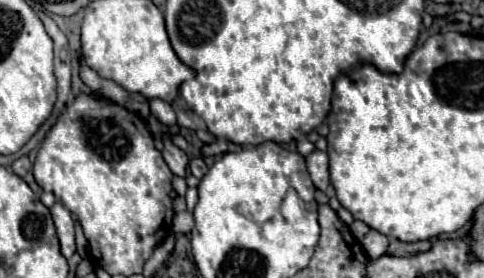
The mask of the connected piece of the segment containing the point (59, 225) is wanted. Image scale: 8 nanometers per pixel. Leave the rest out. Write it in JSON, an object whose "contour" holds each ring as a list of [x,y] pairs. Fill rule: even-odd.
{"contour":[[[54,203],[50,207],[50,213],[52,213],[54,225],[56,225],[56,233],[58,233],[58,239],[60,239],[60,245],[62,245],[62,255],[66,259],[70,259],[74,255],[74,251],[76,251],[72,213],[64,205],[60,205],[60,203]]]}

